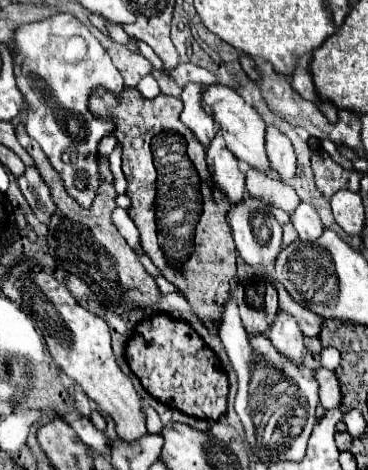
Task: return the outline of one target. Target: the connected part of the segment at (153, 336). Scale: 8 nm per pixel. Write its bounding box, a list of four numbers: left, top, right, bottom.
[125,313,229,419]

